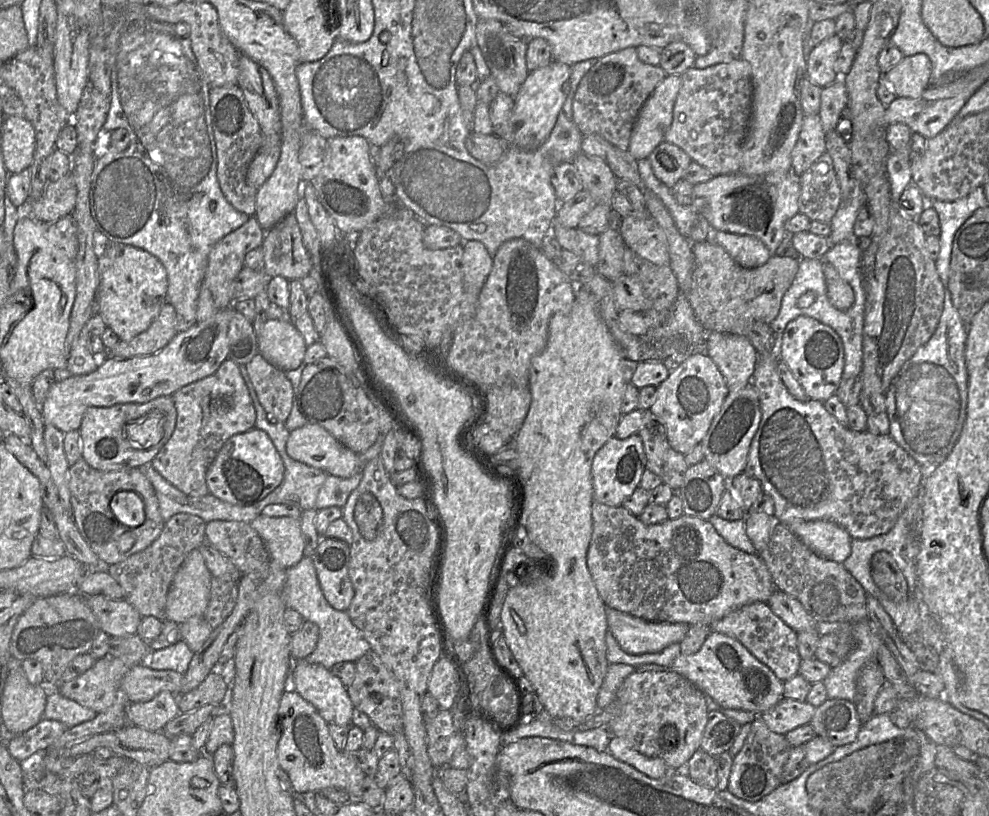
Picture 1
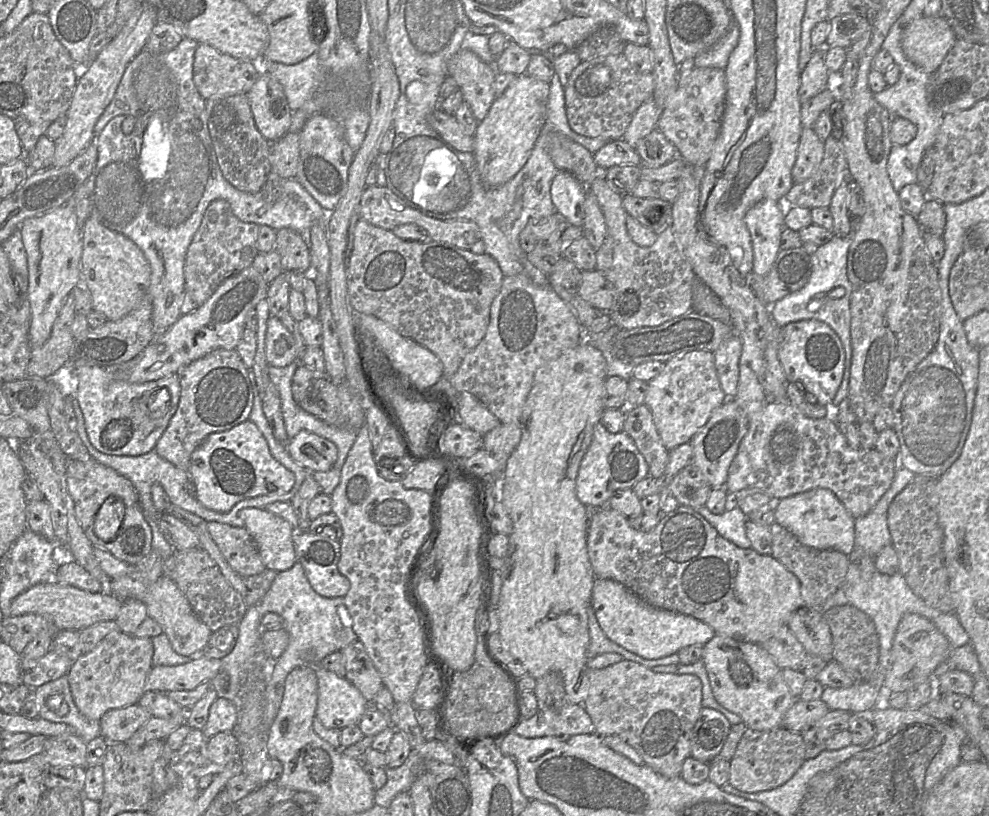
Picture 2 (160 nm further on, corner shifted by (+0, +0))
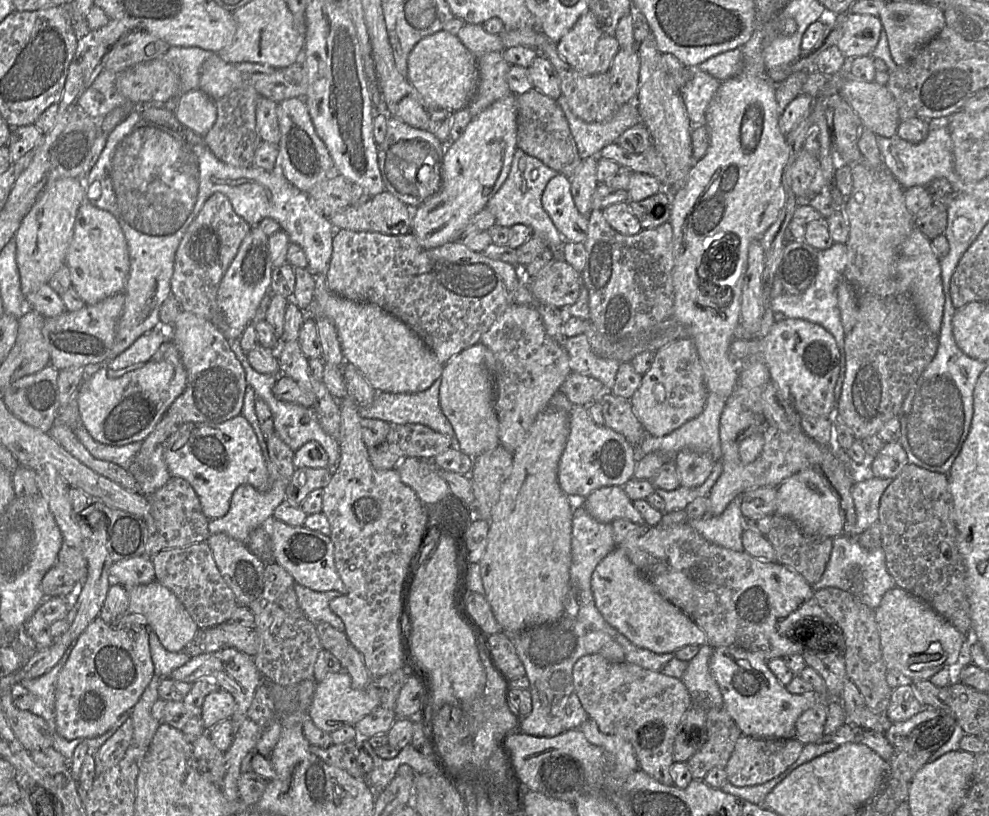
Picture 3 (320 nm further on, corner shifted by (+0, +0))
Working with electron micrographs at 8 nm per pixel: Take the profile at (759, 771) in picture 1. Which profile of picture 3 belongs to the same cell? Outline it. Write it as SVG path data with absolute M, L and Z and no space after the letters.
M742 734L736 741L734 750L725 767L727 781L734 786L754 786L764 784L782 774L799 757L803 745L793 739L763 739Z

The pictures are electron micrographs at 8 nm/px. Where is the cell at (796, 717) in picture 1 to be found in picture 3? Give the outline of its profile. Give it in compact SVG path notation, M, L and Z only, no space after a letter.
M820 699L817 704L803 712L797 719L795 739L803 746L820 742L823 736L826 715L826 703Z

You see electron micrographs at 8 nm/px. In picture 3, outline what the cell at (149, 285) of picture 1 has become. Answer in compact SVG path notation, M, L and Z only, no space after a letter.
M90 203L81 204L65 265L70 272L72 287L86 304L93 305L123 292L130 270L129 252L123 231L112 214Z

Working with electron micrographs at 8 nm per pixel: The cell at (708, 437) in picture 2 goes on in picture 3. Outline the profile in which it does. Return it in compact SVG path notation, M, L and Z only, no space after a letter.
M682 449L674 458L680 487L693 488L702 485L710 475L714 460L705 454Z

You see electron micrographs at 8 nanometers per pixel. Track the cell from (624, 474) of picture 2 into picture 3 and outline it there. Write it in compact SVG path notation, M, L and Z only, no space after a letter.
M572 405L569 435L558 465L558 483L570 498L583 500L592 491L606 486L622 486L633 478L640 457L635 446L614 430L595 424L587 407Z

